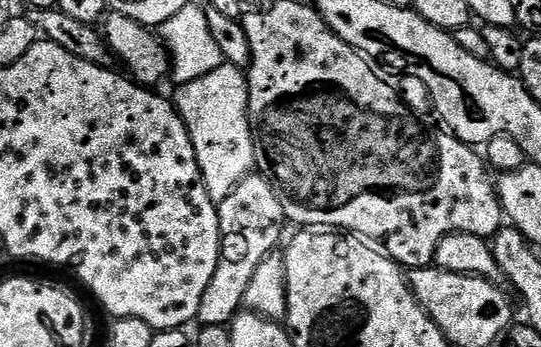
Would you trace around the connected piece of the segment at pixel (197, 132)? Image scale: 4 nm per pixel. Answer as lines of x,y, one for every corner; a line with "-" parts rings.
223,63
216,71
208,71
208,75
200,75
200,79
192,79
192,83
177,86
178,94
172,97
182,122
186,125
188,135
192,139
192,147
196,151
196,163
202,172
204,187
215,203
228,199
237,185
249,177
256,165
254,155
254,132
250,130
250,82
247,74
234,65

